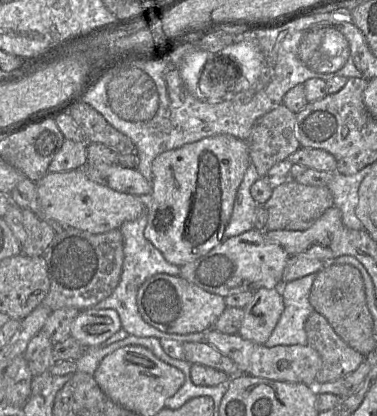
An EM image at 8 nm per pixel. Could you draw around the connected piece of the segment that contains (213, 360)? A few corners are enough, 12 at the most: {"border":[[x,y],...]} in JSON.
{"border":[[205,342],[183,343],[184,358],[226,373],[238,365]]}

